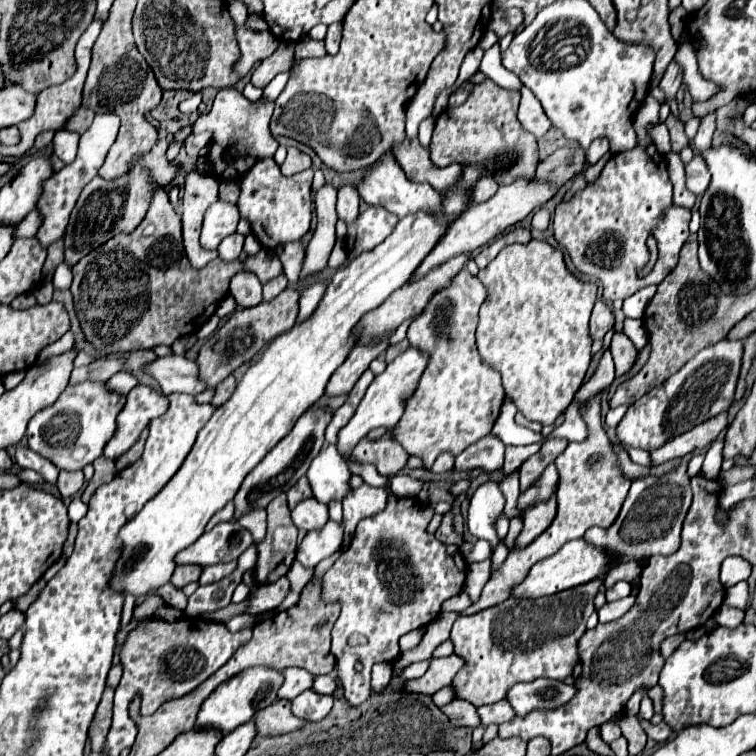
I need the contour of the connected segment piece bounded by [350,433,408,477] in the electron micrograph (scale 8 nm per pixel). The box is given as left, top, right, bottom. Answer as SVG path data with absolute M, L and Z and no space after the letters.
M386 433L378 441L368 441L368 439L360 441L350 455L352 463L370 463L378 469L378 473L386 477L392 477L400 469L404 469L406 459L408 453L402 449L398 441L392 439L390 433Z

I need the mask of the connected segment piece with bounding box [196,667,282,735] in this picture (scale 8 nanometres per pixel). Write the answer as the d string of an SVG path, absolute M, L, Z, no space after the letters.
M254 667L254 669L246 669L238 675L234 675L232 679L228 679L226 683L218 685L214 689L214 693L202 703L198 717L196 717L196 727L202 731L208 729L218 729L224 735L230 733L232 729L236 729L238 725L246 723L252 719L252 715L262 709L268 707L270 703L274 703L276 699L276 691L282 685L282 675L278 669L268 669L268 667Z

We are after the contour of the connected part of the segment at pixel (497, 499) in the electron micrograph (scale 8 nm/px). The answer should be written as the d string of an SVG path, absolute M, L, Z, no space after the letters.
M494 481L482 483L472 499L470 499L470 511L468 511L468 529L477 538L490 539L492 547L496 547L498 536L494 527L496 515L502 511L504 495L498 489Z

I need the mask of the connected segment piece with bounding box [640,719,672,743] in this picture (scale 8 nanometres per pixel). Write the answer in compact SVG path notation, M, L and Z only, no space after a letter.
M640 719L640 725L642 725L642 729L646 731L646 735L648 735L650 739L658 741L658 743L664 743L664 741L672 735L672 729L670 729L668 725L664 725L664 721L658 723L658 725L652 725L648 719Z

